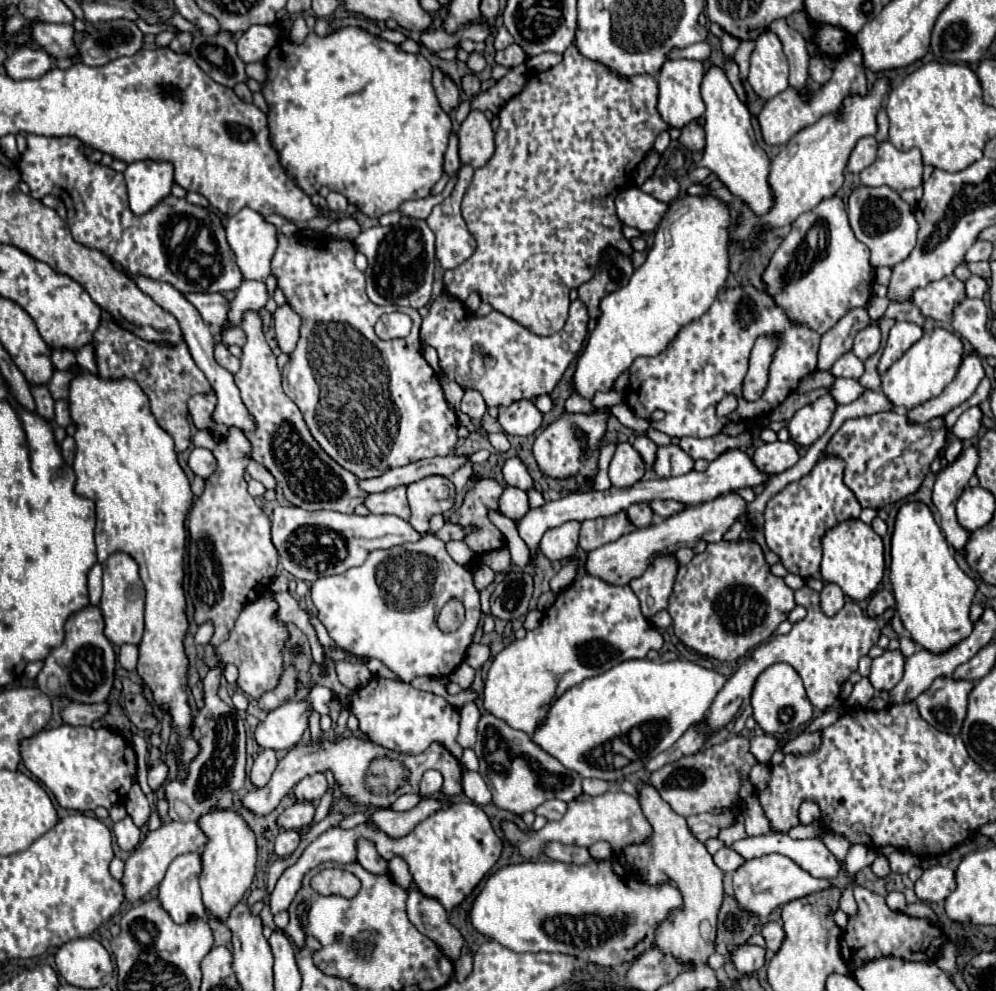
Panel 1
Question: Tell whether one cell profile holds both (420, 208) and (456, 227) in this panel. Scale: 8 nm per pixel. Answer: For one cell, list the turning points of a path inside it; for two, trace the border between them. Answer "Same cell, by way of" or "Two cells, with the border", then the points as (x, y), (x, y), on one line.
Two cells, with the border (426, 220), (430, 216), (432, 209), (442, 203), (452, 193), (452, 189), (454, 189), (454, 185), (458, 181), (457, 173)

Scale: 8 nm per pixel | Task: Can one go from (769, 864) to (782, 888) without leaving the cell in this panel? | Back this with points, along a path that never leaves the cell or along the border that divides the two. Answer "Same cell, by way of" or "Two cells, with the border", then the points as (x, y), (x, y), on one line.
Same cell, by way of (776, 878)

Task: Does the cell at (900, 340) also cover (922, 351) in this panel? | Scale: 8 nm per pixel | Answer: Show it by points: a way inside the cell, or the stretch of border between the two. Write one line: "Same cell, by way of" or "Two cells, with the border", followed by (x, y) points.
Two cells, with the border (881, 374), (884, 374), (892, 366), (892, 363), (900, 359), (914, 343), (920, 341), (924, 336), (924, 332)

